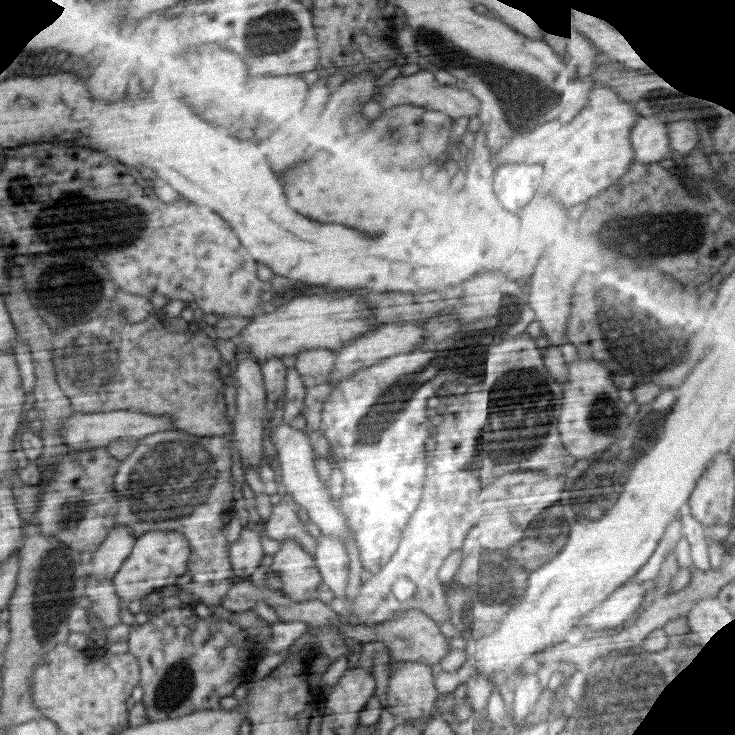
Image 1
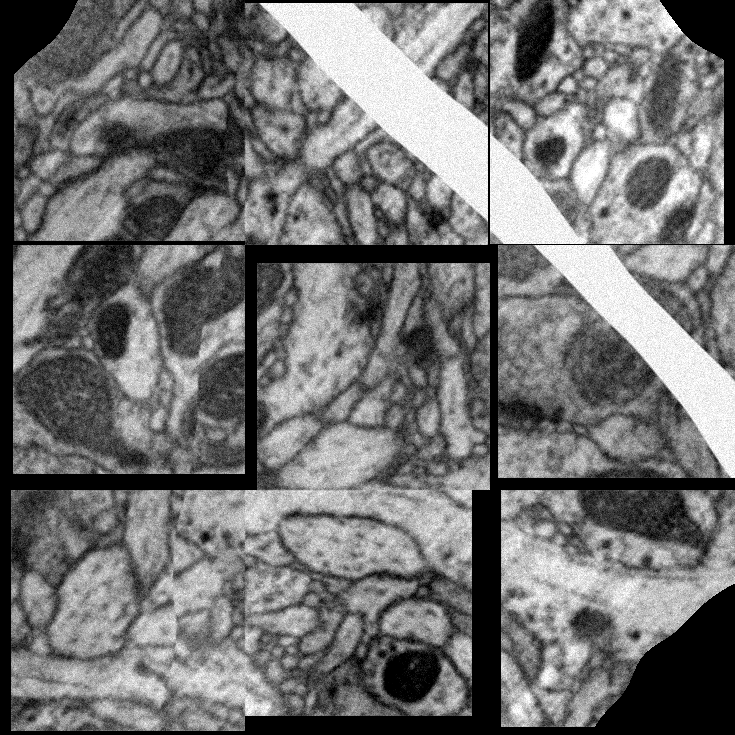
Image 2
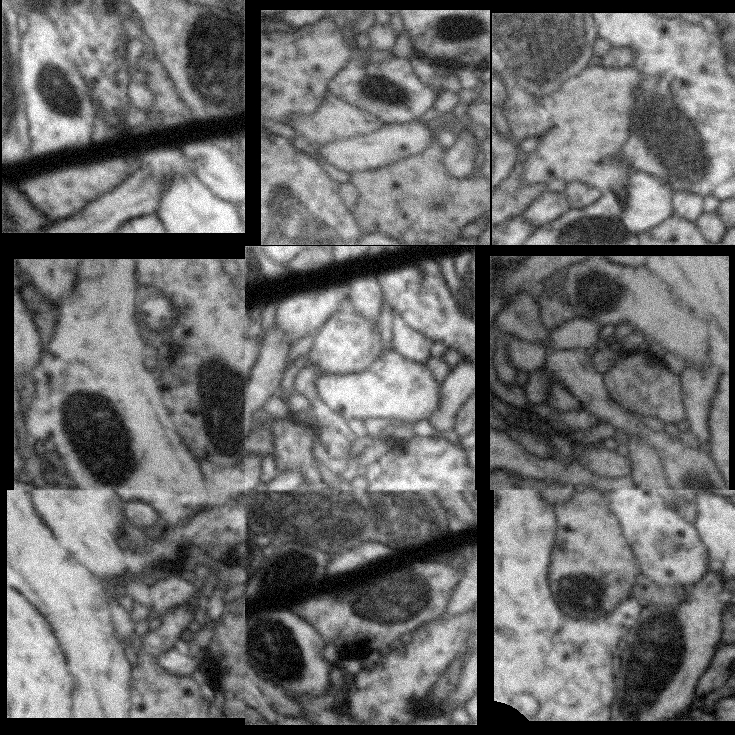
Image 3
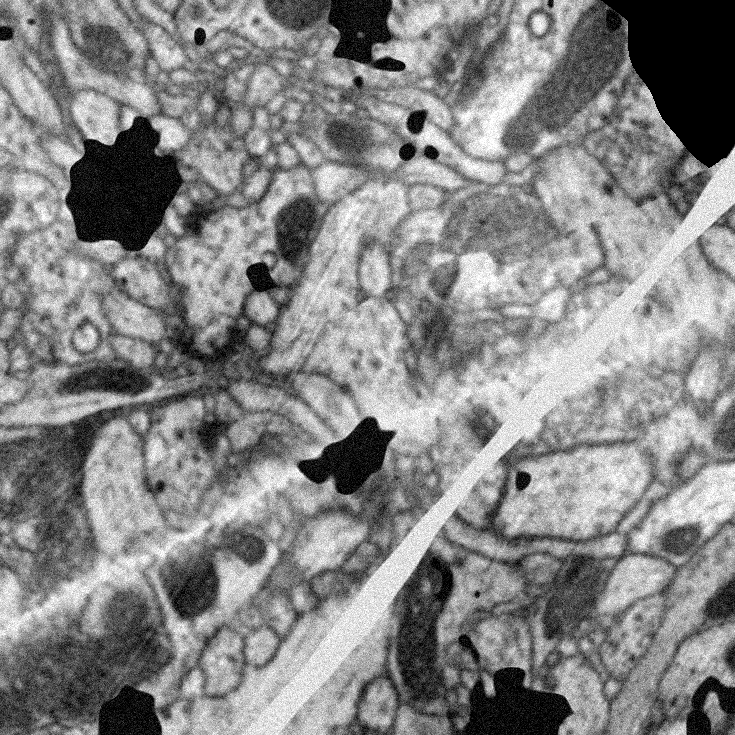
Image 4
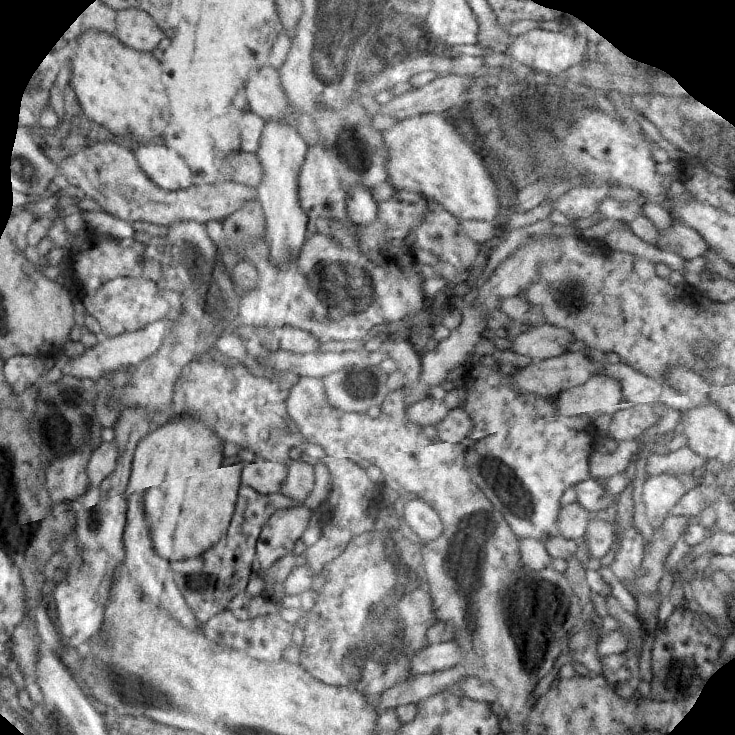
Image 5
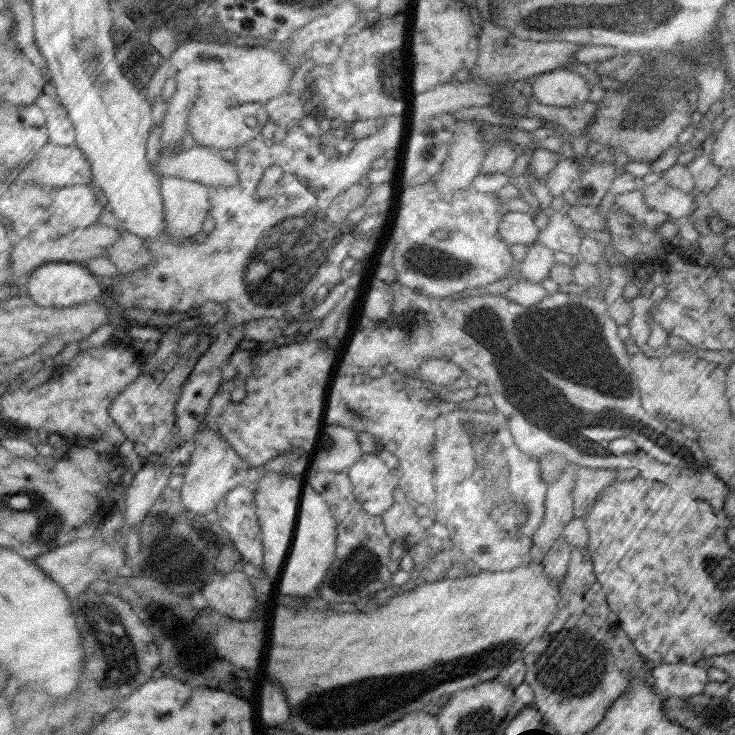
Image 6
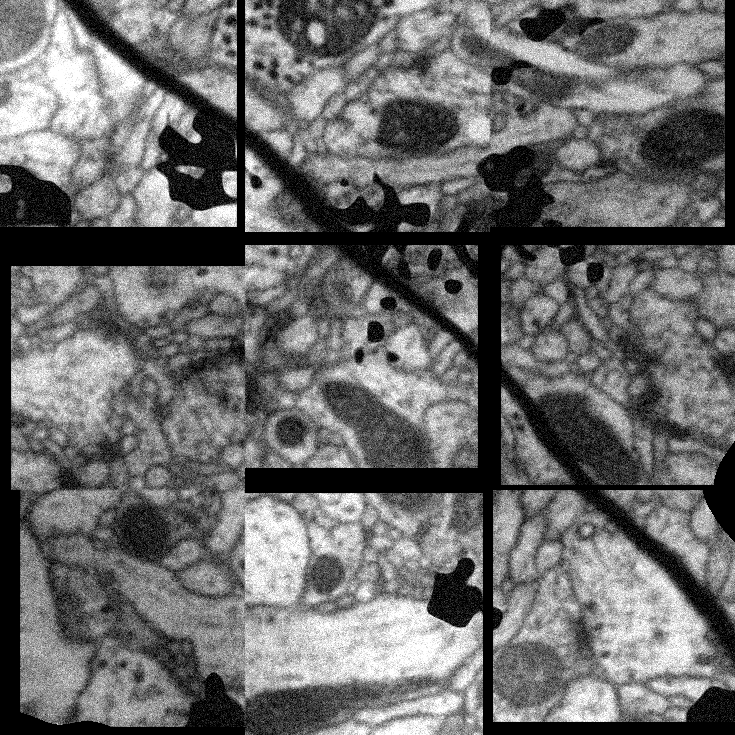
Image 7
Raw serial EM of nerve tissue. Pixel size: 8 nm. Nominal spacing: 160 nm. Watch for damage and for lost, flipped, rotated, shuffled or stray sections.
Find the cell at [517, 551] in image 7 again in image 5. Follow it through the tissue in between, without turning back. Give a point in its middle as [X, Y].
[442, 655]

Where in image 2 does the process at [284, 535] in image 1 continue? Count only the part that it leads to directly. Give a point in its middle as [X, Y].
[390, 351]

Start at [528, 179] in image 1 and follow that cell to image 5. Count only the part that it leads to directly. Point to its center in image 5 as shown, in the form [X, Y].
[163, 166]

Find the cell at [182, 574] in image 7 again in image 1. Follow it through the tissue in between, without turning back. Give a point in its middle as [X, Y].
[420, 90]

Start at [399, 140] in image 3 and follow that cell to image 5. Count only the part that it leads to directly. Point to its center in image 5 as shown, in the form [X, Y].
[422, 520]

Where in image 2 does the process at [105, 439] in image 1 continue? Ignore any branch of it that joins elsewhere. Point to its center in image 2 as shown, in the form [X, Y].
[675, 258]

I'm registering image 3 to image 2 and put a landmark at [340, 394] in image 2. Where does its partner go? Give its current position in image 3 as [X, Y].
[147, 492]

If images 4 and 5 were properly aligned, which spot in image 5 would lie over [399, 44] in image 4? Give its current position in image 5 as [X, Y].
[580, 712]

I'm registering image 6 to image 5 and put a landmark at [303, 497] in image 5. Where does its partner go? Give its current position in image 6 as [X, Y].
[358, 446]

